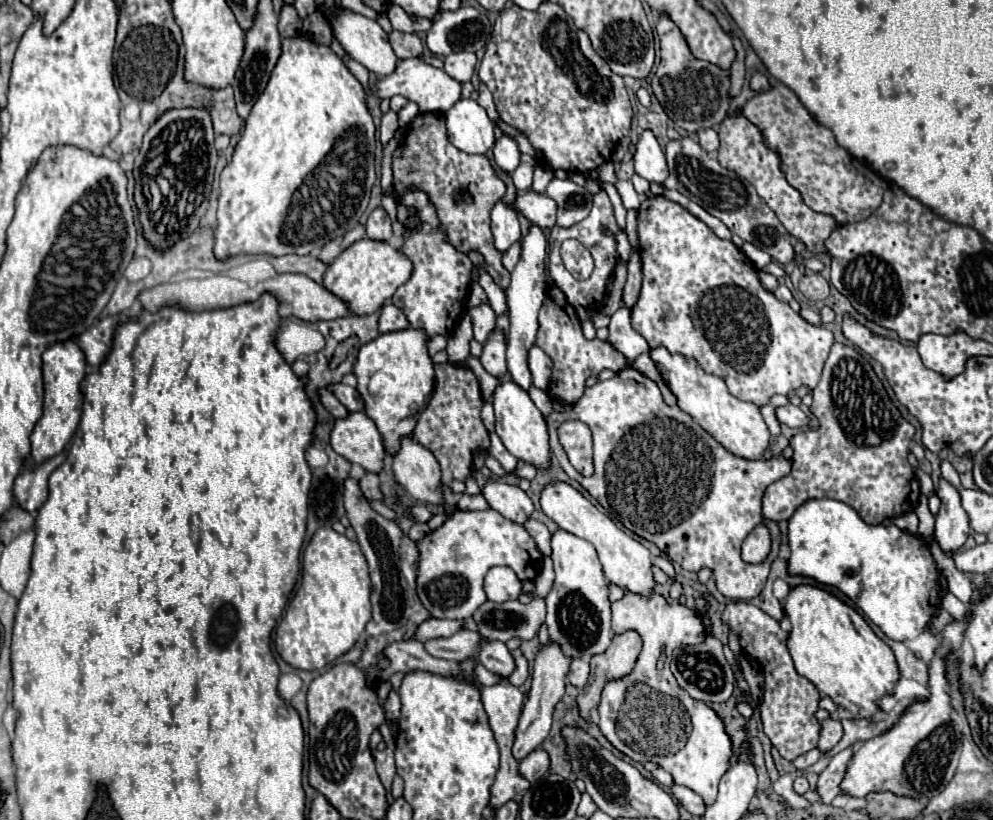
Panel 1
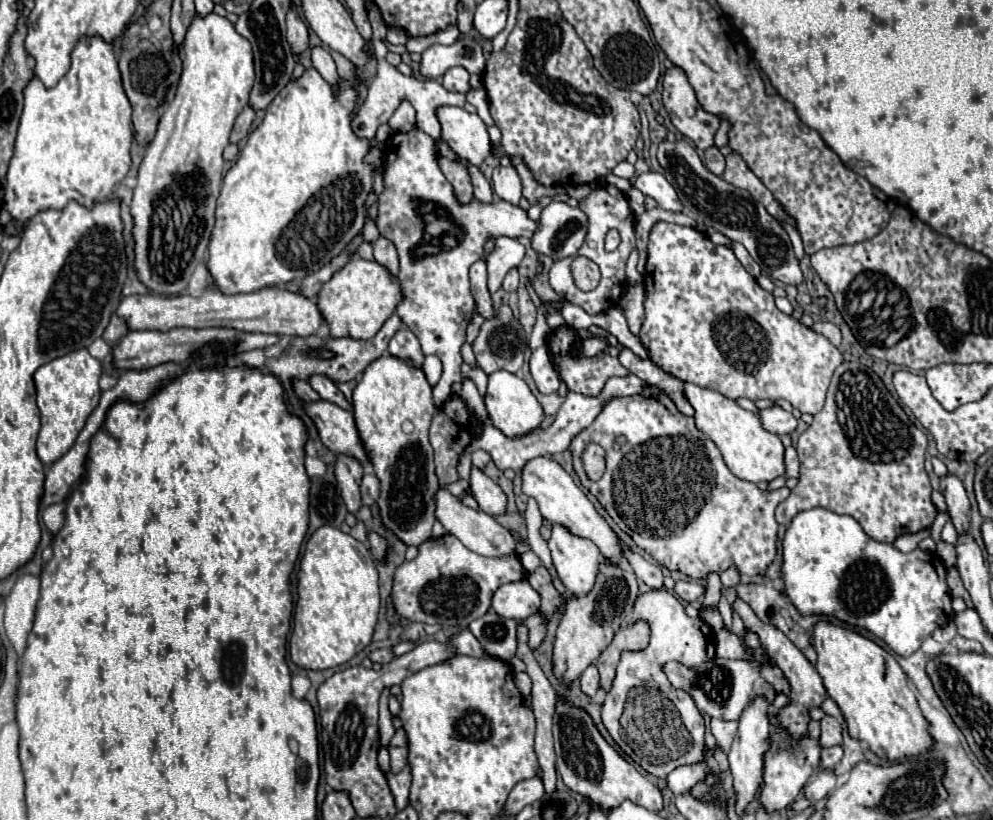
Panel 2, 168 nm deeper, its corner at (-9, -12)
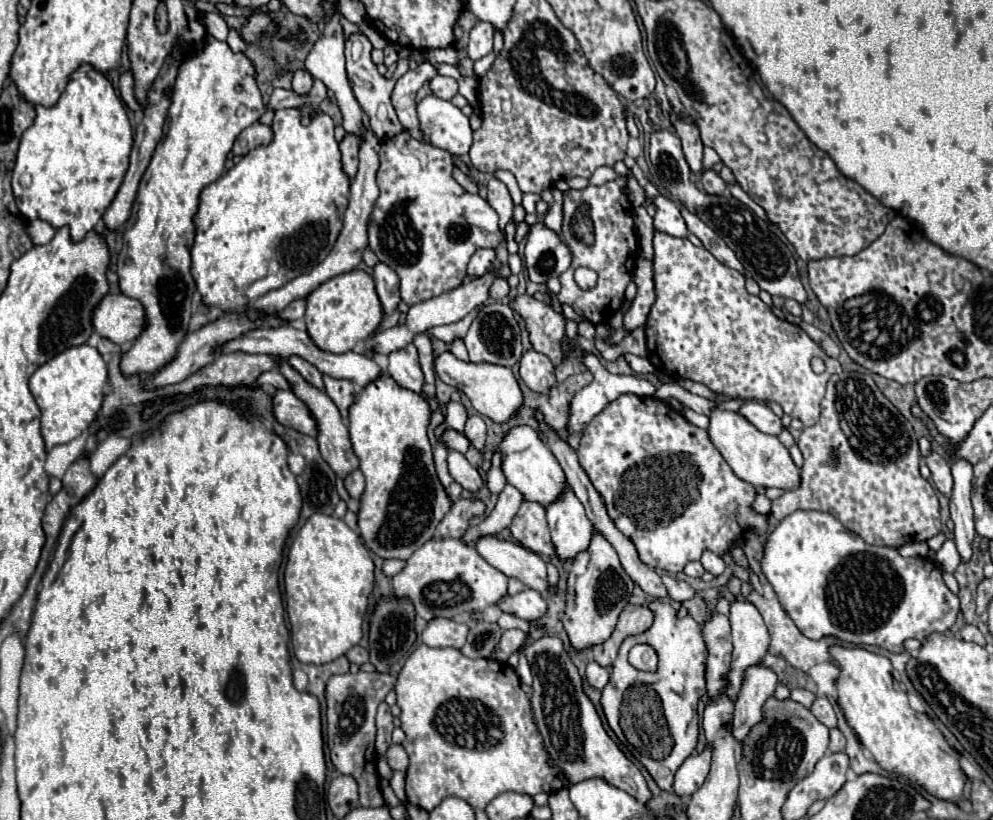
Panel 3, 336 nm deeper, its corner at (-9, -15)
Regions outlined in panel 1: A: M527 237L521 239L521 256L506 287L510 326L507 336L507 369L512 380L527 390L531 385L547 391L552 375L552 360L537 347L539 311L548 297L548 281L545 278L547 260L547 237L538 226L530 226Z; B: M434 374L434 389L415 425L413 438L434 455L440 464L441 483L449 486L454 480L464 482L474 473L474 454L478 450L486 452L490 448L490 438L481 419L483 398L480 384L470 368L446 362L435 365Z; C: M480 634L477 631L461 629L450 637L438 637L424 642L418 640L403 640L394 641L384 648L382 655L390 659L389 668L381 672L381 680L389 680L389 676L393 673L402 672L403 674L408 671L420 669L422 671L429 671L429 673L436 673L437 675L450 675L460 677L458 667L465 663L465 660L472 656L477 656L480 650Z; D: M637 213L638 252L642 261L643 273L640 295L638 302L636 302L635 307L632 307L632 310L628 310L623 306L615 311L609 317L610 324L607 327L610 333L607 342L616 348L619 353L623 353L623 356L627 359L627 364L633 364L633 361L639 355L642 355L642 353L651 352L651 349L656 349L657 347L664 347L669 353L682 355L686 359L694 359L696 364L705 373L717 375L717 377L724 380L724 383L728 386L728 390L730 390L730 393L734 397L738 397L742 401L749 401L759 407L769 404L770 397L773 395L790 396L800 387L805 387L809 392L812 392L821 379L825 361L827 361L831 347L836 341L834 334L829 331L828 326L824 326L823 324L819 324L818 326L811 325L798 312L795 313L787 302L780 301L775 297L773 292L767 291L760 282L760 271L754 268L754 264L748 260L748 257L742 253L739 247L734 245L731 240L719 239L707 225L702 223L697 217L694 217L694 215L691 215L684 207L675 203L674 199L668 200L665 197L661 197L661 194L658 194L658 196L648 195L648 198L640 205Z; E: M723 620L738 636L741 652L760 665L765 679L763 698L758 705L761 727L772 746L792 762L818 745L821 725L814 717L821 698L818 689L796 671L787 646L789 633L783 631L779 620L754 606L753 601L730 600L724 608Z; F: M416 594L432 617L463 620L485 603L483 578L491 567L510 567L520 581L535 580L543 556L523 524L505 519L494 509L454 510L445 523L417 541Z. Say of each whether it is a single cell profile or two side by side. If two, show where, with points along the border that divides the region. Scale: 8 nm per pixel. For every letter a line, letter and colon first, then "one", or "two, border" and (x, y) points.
A: two, border (535, 344), (527, 351), (526, 357), (532, 384)
B: one
C: two, border (424, 644), (423, 648), (432, 656), (457, 661), (460, 664)
D: two, border (631, 310), (631, 326), (651, 348)
E: one
F: one

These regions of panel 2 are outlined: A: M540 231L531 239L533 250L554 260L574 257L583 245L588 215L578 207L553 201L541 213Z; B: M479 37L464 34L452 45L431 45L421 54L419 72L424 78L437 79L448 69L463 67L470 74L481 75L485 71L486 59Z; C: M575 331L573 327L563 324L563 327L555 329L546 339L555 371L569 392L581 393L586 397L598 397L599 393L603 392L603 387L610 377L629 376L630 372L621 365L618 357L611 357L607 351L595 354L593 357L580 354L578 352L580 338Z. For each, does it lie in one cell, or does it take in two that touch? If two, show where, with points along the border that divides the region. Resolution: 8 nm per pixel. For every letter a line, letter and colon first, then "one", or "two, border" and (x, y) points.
A: one
B: one
C: one

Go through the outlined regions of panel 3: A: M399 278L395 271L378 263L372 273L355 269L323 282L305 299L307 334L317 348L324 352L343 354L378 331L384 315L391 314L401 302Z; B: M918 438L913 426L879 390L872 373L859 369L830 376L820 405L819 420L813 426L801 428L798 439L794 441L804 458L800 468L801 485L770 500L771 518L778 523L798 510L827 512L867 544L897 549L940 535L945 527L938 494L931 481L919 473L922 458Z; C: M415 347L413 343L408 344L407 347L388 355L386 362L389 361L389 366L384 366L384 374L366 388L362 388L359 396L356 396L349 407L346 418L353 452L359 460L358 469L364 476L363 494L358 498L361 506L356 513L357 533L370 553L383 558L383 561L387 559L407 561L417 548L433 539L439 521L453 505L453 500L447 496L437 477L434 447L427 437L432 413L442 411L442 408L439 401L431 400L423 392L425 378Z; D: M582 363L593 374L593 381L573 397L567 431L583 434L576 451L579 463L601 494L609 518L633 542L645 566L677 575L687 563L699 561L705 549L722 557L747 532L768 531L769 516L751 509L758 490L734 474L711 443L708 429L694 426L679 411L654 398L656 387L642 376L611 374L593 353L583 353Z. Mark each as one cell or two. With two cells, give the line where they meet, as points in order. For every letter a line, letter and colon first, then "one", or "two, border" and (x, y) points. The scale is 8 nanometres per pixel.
A: two, border (371, 274), (375, 294), (378, 297), (384, 314)
B: one
C: two, border (384, 372), (399, 386), (418, 393), (428, 403), (431, 413)
D: two, border (653, 397), (641, 397), (629, 392), (621, 393), (603, 407), (588, 422), (582, 432)

